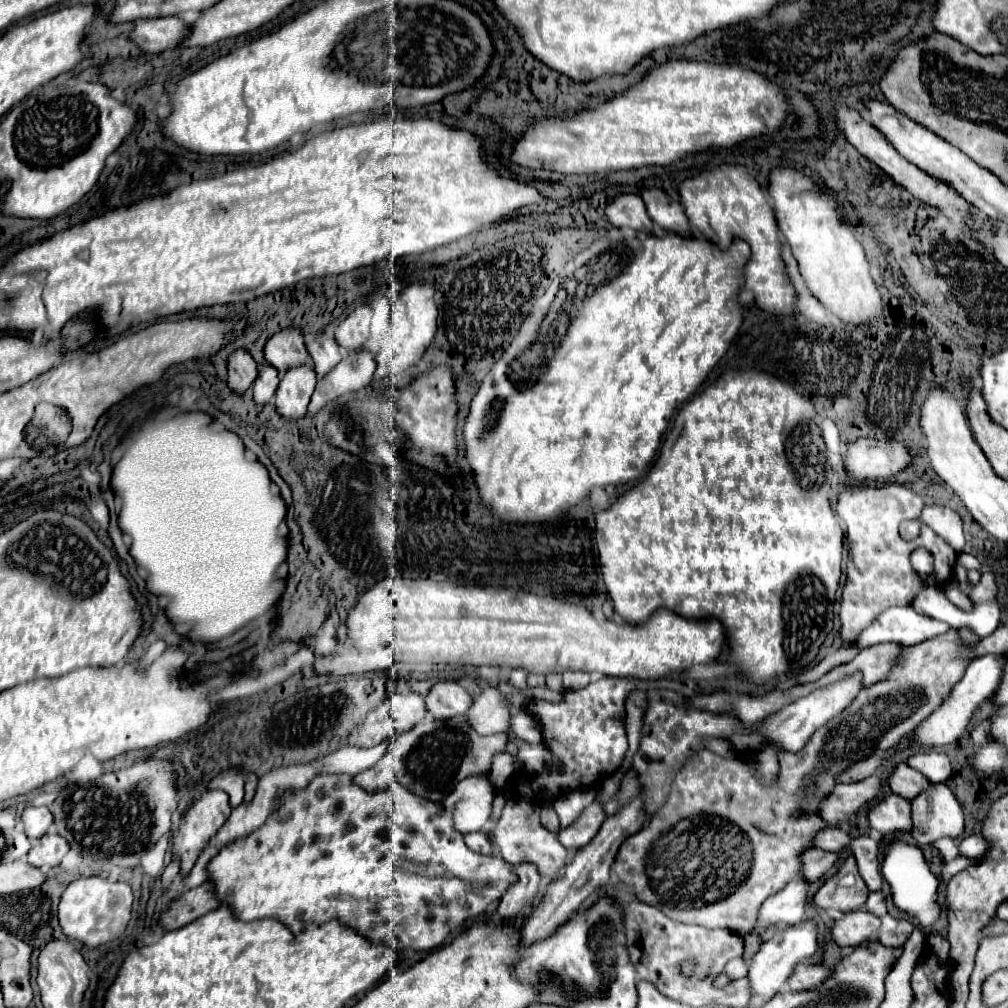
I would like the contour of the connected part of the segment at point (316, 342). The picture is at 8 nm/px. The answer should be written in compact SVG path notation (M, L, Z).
M319 331L315 339L307 345L307 349L319 377L327 375L335 367L335 363L341 361L341 349L331 331Z

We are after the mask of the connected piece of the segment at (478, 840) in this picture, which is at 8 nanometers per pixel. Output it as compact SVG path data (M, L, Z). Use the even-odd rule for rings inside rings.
M481 831L468 833L464 836L464 841L473 851L483 853L483 855L491 855L491 843L485 833Z

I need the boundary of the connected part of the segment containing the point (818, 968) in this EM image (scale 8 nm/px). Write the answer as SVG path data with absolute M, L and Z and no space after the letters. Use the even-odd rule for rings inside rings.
M799 963L795 967L795 973L789 979L791 991L809 991L819 987L819 983L827 981L831 977L831 971L823 965L803 965Z

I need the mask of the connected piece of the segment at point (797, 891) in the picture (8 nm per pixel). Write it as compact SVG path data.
M799 877L787 883L783 891L777 891L775 895L771 895L771 899L767 899L767 903L763 903L759 911L755 933L761 935L769 925L775 925L775 923L793 925L803 921L805 905L807 905L807 889L809 889L809 883L803 877Z

